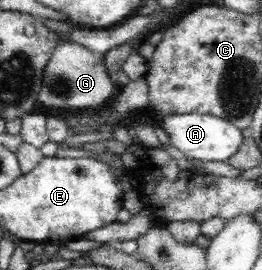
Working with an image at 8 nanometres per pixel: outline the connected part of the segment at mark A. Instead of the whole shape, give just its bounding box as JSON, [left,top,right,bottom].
[161,114,244,162]

